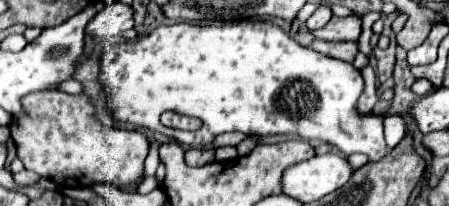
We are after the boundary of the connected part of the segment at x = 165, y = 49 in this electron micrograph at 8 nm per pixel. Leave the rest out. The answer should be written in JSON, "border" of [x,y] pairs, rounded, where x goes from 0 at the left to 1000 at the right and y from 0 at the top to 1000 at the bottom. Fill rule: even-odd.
{"border":[[[546,92],[501,121],[359,121],[327,180],[238,228],[225,286],[225,393],[238,422],[238,451],[252,461],[256,578],[287,587],[301,617],[354,636],[421,714],[461,714],[488,646],[541,636],[550,665],[666,655],[675,675],[710,675],[751,714],[764,752],[817,743],[826,782],[844,782],[849,743],[866,743],[853,646],[853,558],[795,539],[795,490],[813,413],[804,345],[773,296],[733,286],[728,267],[666,218],[648,170],[604,102]],[[639,393],[653,393],[644,413],[648,500],[630,490]],[[376,529],[452,578],[452,617],[443,636],[367,617],[354,568]]]}

